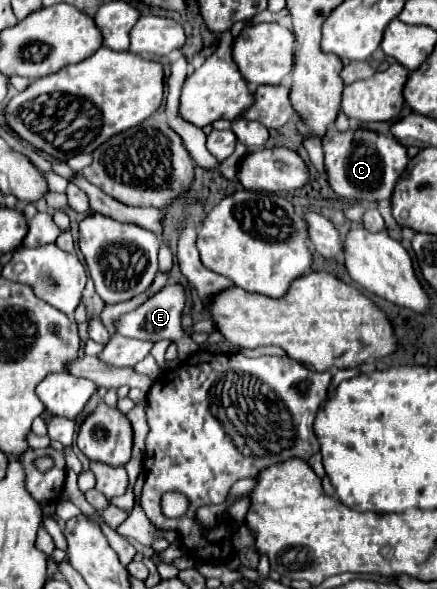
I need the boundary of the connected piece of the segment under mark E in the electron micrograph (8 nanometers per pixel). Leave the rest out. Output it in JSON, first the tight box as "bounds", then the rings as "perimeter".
{"bounds":[118,282,200,360],"perimeter":[[[168,282],[166,286],[162,286],[156,294],[152,294],[144,304],[140,304],[136,310],[122,314],[122,318],[118,320],[118,334],[128,336],[128,338],[140,338],[140,340],[150,340],[150,342],[158,342],[158,340],[170,340],[178,346],[178,354],[180,360],[192,356],[200,346],[184,332],[182,328],[182,310],[186,306],[186,288],[180,282]]]}

